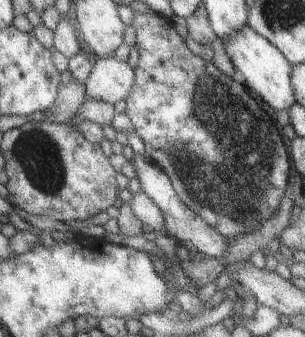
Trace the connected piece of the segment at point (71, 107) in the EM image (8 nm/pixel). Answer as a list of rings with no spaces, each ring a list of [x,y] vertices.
[[[65,70],[59,76],[59,89],[55,101],[43,110],[43,121],[47,123],[65,123],[73,118],[75,110],[86,100],[83,84],[79,84]]]

